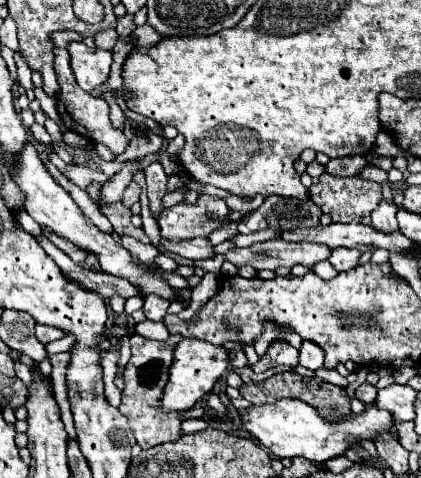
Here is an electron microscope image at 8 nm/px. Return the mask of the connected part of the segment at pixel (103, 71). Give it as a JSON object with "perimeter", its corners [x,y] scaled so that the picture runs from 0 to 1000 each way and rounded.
{"perimeter":[[[169,88],[159,105],[169,117],[169,146],[178,155],[178,167],[202,192],[216,192],[221,184],[235,184],[254,172],[268,130],[268,113],[259,105],[216,105],[197,88]]]}

